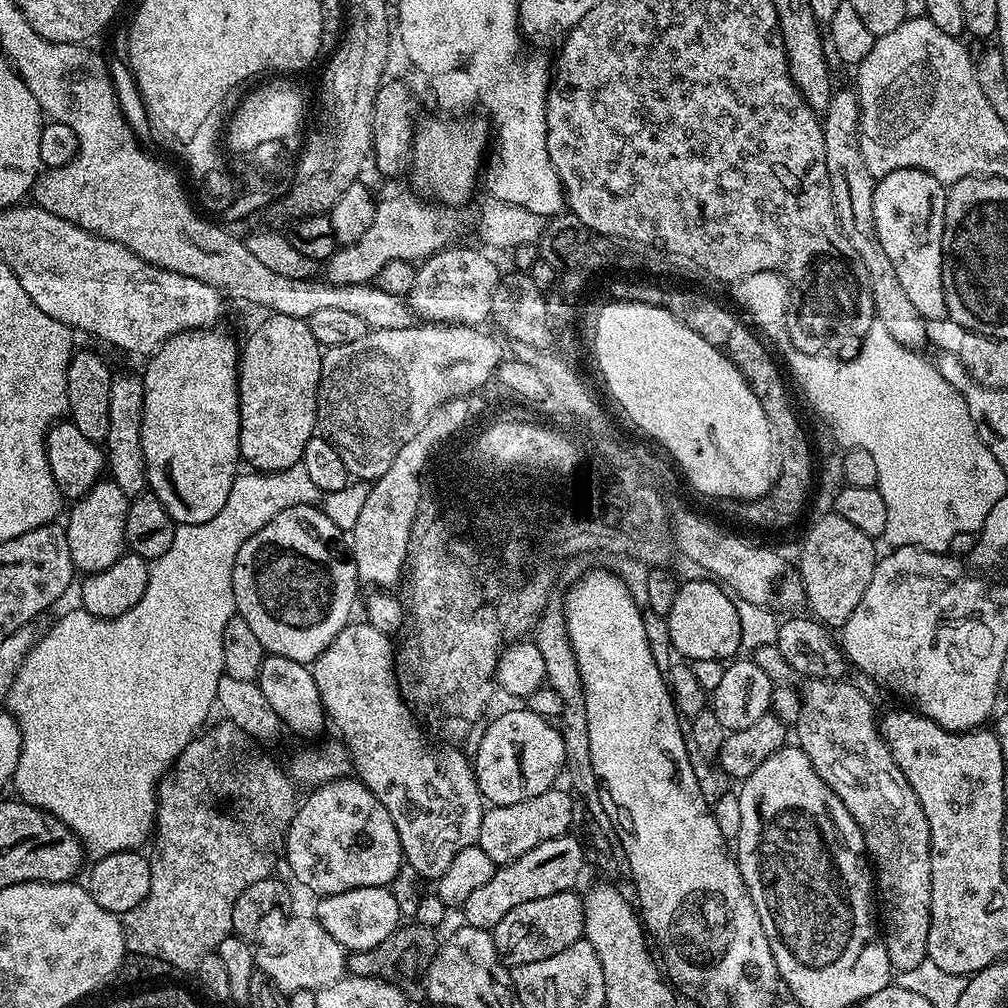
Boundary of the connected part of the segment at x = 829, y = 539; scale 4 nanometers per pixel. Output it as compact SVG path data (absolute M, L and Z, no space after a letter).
M835 514L824 516L812 524L812 529L804 536L804 545L800 548L800 577L798 583L804 588L804 599L810 609L811 615L821 624L832 630L843 629L845 622L854 614L858 602L862 602L862 594L866 594L866 586L870 586L870 578L876 569L878 551L874 545L873 537L862 534L858 526L846 522L846 518Z

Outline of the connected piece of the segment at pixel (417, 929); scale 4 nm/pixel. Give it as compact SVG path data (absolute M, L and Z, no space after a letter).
M415 922L405 923L396 928L385 938L378 942L378 946L370 946L370 950L351 953L346 960L346 968L351 975L362 978L386 980L394 984L399 992L404 993L409 1001L424 1004L424 974L426 971L426 958L431 957L438 947L437 929L427 928Z

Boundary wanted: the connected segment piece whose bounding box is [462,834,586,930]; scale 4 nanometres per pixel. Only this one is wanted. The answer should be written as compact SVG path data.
M565 834L558 838L550 838L534 850L526 850L522 858L509 864L497 867L495 874L466 898L462 909L463 923L469 928L496 928L514 906L522 906L522 902L534 902L534 898L550 898L550 894L570 892L577 887L580 880L580 871L584 868L586 860L585 847L575 835Z

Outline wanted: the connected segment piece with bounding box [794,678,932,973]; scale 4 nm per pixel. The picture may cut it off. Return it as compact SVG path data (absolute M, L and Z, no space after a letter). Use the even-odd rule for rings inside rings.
M847 679L813 680L812 696L800 700L800 713L794 724L794 740L810 758L814 770L842 798L842 804L858 822L864 835L864 847L874 869L874 888L878 893L878 912L882 917L884 949L897 973L912 970L928 959L930 938L930 910L932 909L932 871L930 870L930 826L918 802L918 794L910 786L906 774L894 762L884 735L880 733L878 712L872 709L873 701L862 695L855 683Z

